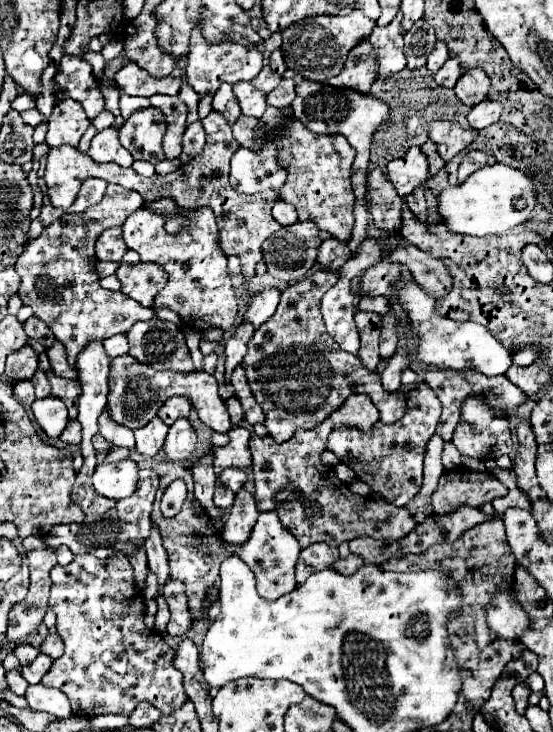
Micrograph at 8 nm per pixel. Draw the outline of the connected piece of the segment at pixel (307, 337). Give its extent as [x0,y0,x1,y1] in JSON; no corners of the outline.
[242,270,408,442]

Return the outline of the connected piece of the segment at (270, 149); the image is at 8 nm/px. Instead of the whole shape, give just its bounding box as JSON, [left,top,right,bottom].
[230,138,286,194]

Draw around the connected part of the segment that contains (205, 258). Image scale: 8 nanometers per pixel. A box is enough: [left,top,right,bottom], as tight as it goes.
[122,206,238,332]

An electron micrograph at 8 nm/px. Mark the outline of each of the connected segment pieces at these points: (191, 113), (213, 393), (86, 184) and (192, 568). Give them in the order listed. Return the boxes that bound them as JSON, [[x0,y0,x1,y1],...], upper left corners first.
[[178,74,200,126],[108,354,232,434],[74,178,106,212],[152,461,232,620]]

